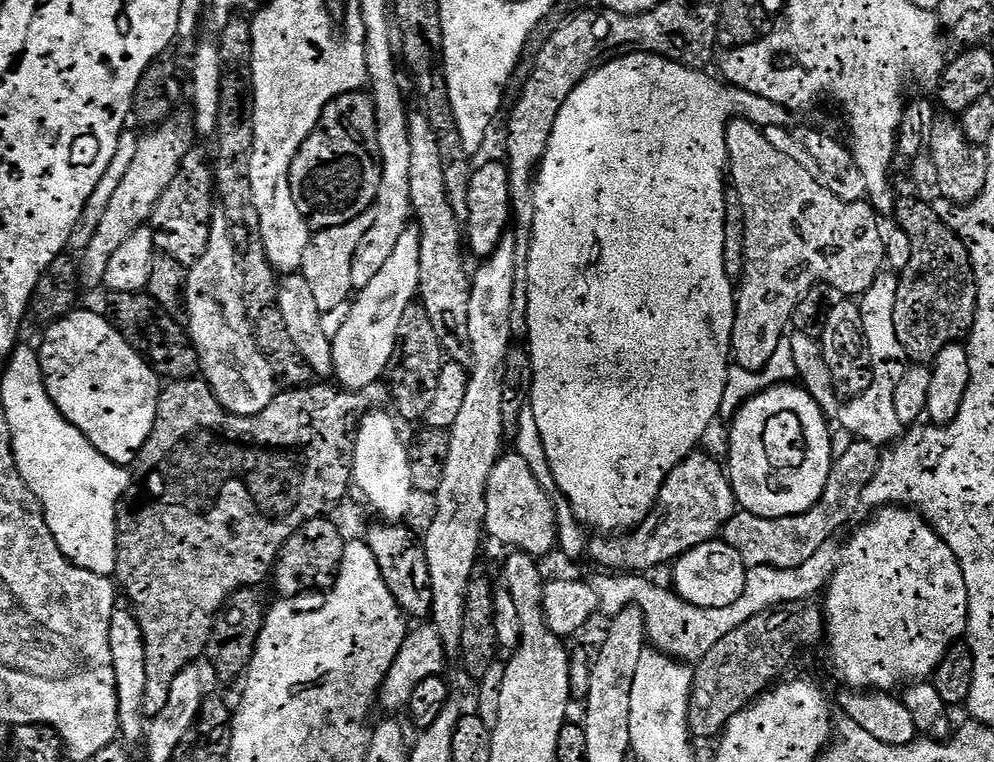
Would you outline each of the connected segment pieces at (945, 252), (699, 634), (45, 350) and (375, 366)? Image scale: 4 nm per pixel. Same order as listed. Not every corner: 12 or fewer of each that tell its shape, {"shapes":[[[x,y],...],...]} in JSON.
{"shapes":[[[931,203],[894,219],[910,238],[894,331],[931,365],[976,317],[972,255]],[[821,550],[797,568],[749,567],[736,602],[686,604],[642,586],[647,639],[699,662],[730,630],[815,597],[834,571]],[[107,315],[38,348],[45,389],[106,459],[135,465],[161,377]],[[420,229],[355,293],[331,337],[345,389],[368,388],[398,352],[420,291]]]}

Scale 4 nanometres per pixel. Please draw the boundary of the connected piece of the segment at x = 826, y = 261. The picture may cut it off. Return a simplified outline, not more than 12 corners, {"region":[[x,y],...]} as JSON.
{"region":[[733,118],[745,211],[731,359],[776,356],[820,268],[856,298],[885,267],[868,202],[842,202]]}

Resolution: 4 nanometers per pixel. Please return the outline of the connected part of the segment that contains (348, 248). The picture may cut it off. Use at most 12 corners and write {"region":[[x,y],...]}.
{"region":[[372,217],[309,235],[298,272],[321,313],[353,295],[350,270]]}

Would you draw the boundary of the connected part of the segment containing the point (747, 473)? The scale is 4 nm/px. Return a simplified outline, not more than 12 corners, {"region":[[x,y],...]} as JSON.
{"region":[[803,386],[752,396],[728,432],[737,505],[810,510],[834,459]]}

